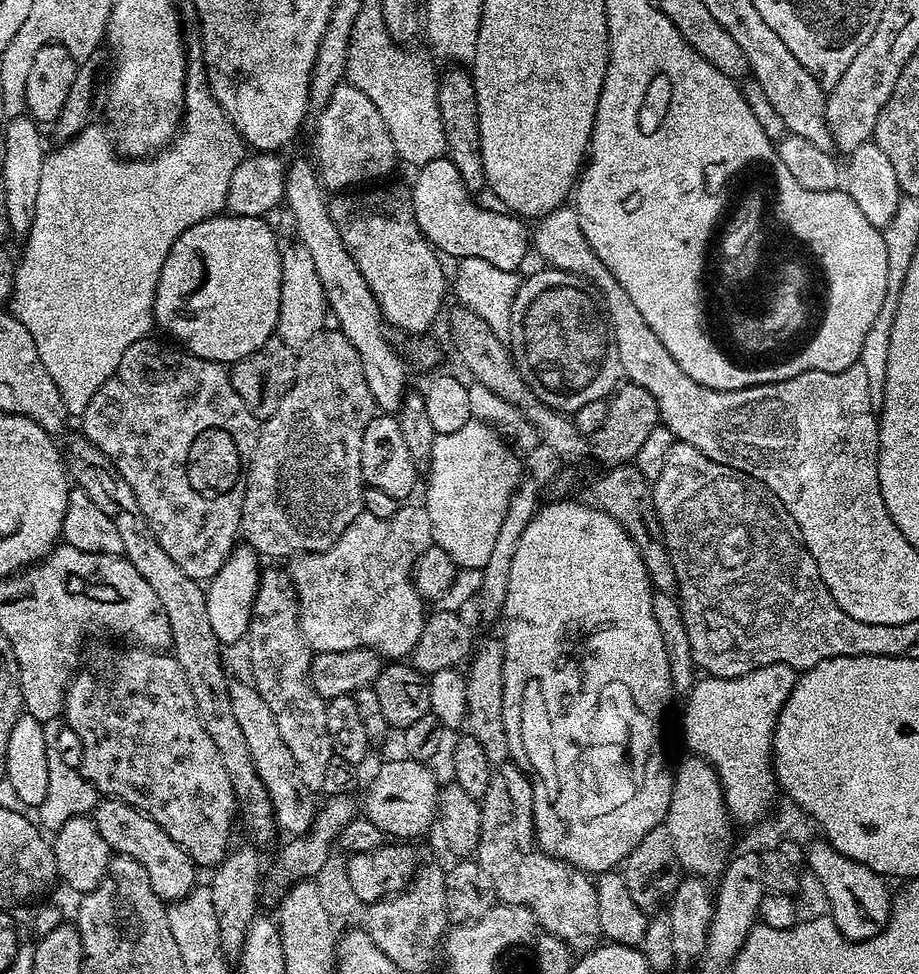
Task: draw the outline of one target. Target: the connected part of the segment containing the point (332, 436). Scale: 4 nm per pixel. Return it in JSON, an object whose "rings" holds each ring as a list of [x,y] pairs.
{"rings":[[[322,330],[310,342],[304,345],[296,362],[296,380],[290,386],[290,390],[282,398],[278,410],[274,410],[272,416],[267,417],[259,425],[256,433],[256,445],[252,451],[252,457],[248,460],[248,485],[242,502],[242,514],[240,515],[240,532],[248,538],[247,543],[255,548],[261,557],[284,556],[290,558],[301,552],[323,552],[331,547],[331,541],[341,536],[347,526],[354,522],[354,518],[364,511],[364,500],[358,496],[332,496],[332,492],[356,492],[365,487],[362,474],[362,434],[366,434],[366,426],[370,426],[372,417],[377,415],[378,409],[374,398],[370,394],[370,386],[366,382],[366,374],[362,368],[360,356],[352,343],[339,330]]]}

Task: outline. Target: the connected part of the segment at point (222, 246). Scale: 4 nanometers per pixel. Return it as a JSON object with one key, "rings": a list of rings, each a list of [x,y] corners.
{"rings":[[[209,216],[190,226],[174,242],[158,278],[152,314],[155,323],[159,327],[161,324],[174,339],[181,340],[176,342],[193,356],[231,366],[254,354],[254,350],[274,335],[280,309],[282,248],[280,244],[276,245],[276,236],[268,222],[259,216]]]}

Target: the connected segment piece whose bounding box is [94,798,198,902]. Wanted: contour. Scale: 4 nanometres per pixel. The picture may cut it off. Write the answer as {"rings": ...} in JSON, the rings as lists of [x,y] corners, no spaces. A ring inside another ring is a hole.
{"rings":[[[104,798],[94,809],[94,821],[113,853],[134,858],[144,867],[146,874],[150,874],[150,886],[154,886],[154,894],[158,894],[161,900],[181,900],[197,887],[198,866],[188,857],[188,851],[178,846],[178,842],[174,842],[174,838],[170,838],[170,834],[166,834],[166,830],[162,830],[162,826],[158,826],[158,822],[154,822],[145,812],[139,812],[125,800]]]}

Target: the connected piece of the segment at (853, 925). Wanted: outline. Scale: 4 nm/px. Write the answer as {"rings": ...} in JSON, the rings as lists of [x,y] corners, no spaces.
{"rings":[[[823,839],[816,840],[806,848],[806,868],[816,875],[818,883],[824,887],[824,896],[828,899],[827,911],[838,930],[849,940],[869,940],[878,935],[888,924],[892,913],[893,893],[888,892],[885,877],[880,873],[846,858]]]}

